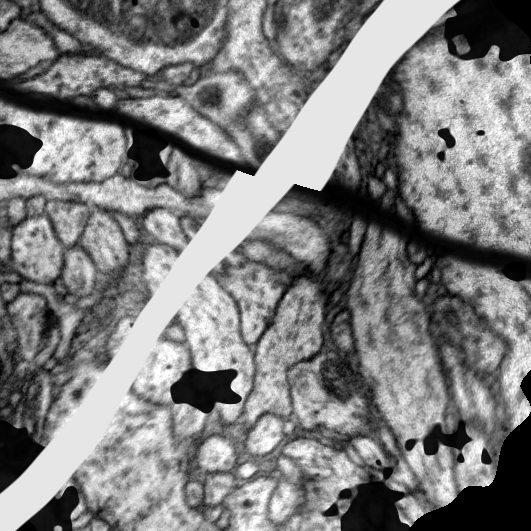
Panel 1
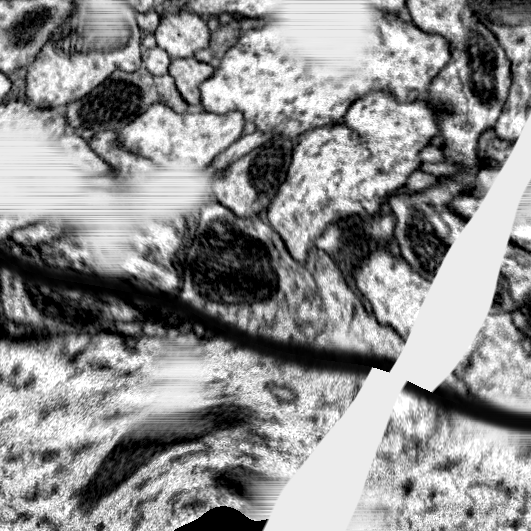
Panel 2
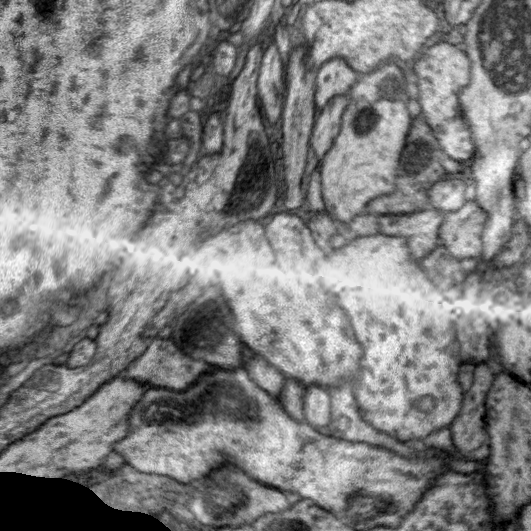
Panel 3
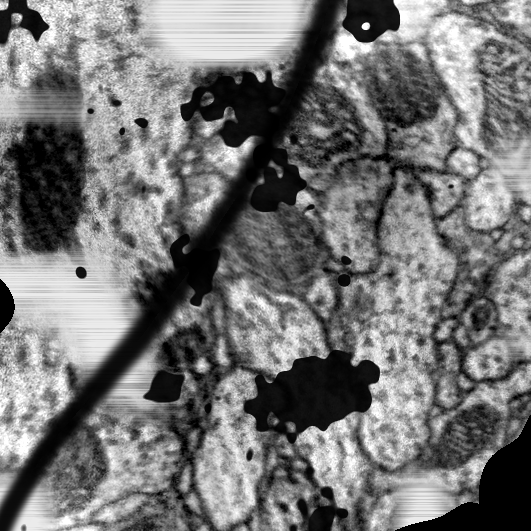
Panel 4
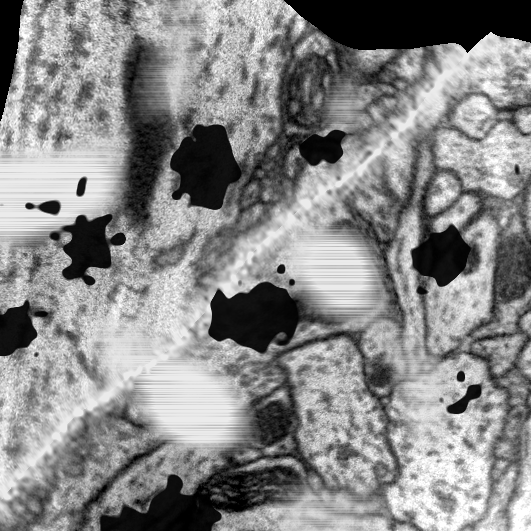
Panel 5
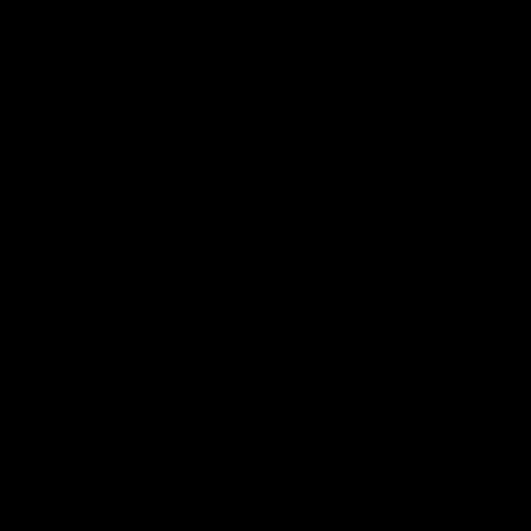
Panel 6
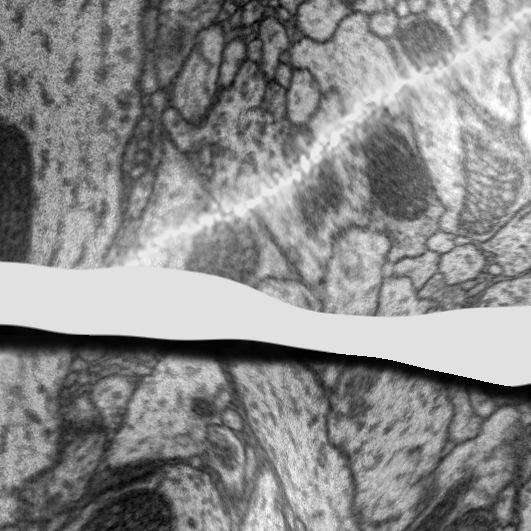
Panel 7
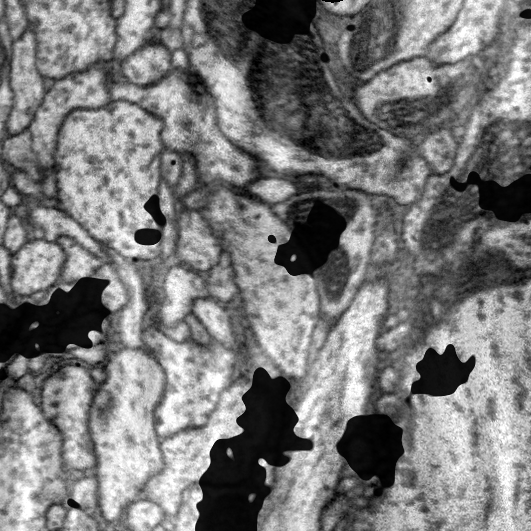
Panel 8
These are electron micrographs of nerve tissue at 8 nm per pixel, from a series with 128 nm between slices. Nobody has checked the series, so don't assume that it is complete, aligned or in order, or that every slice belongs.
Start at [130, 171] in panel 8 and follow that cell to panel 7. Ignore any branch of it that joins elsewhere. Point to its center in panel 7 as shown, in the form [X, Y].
[394, 380]

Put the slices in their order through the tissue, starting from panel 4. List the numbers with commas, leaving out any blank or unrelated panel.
4, 7, 2, 5, 3, 1, 8

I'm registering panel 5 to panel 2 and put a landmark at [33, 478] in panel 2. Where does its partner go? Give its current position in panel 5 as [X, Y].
[203, 51]

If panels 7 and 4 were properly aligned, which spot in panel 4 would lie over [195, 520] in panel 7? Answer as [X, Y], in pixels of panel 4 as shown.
[119, 469]

